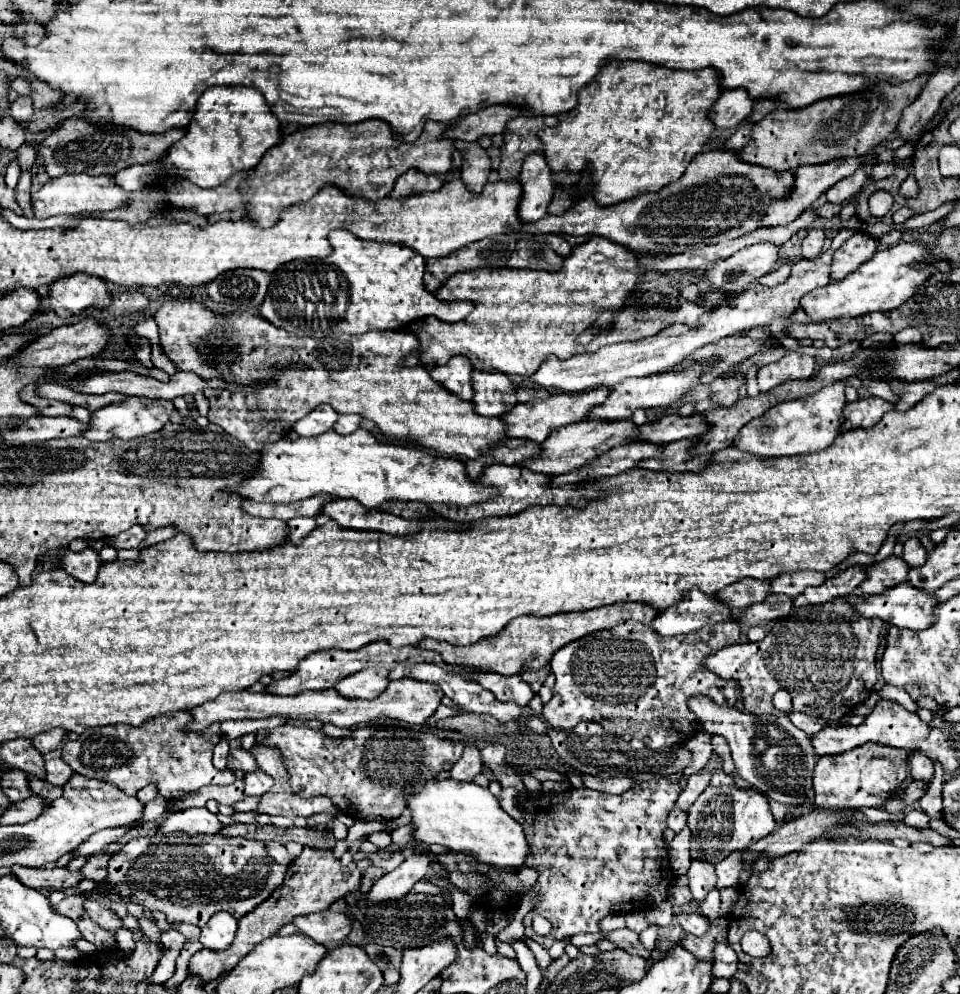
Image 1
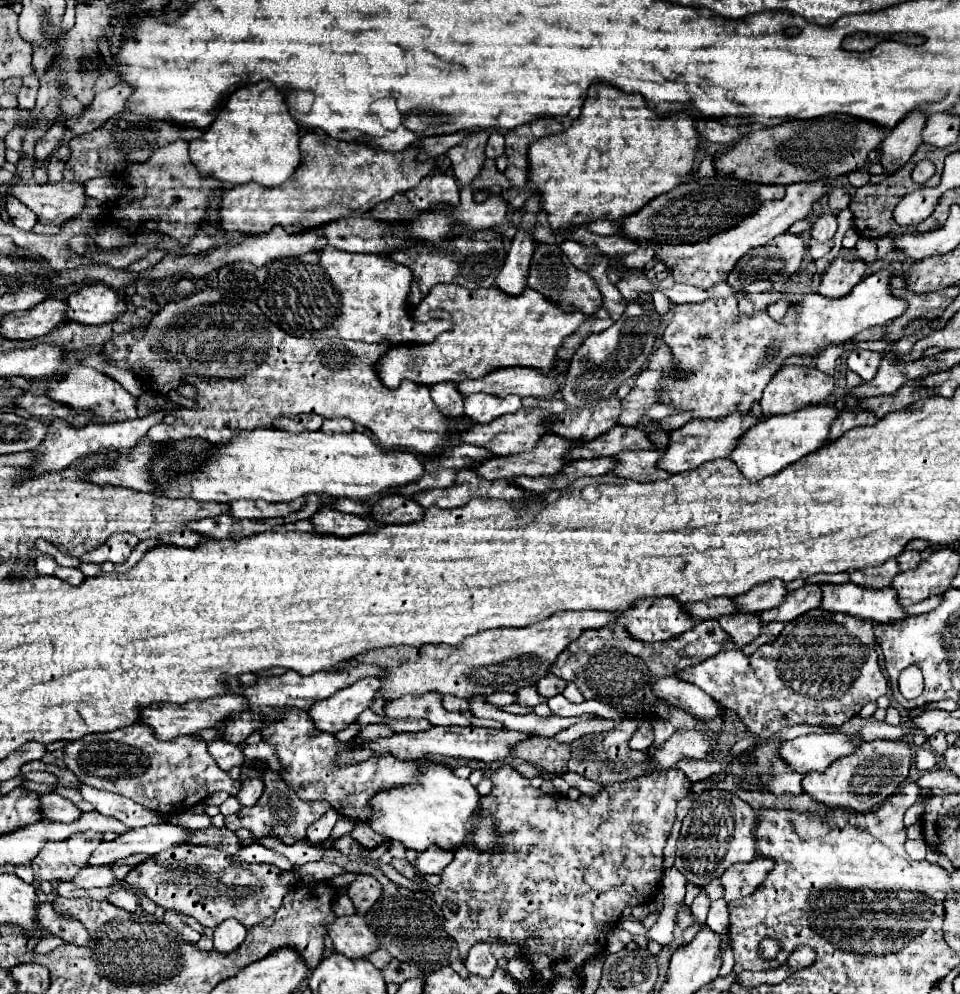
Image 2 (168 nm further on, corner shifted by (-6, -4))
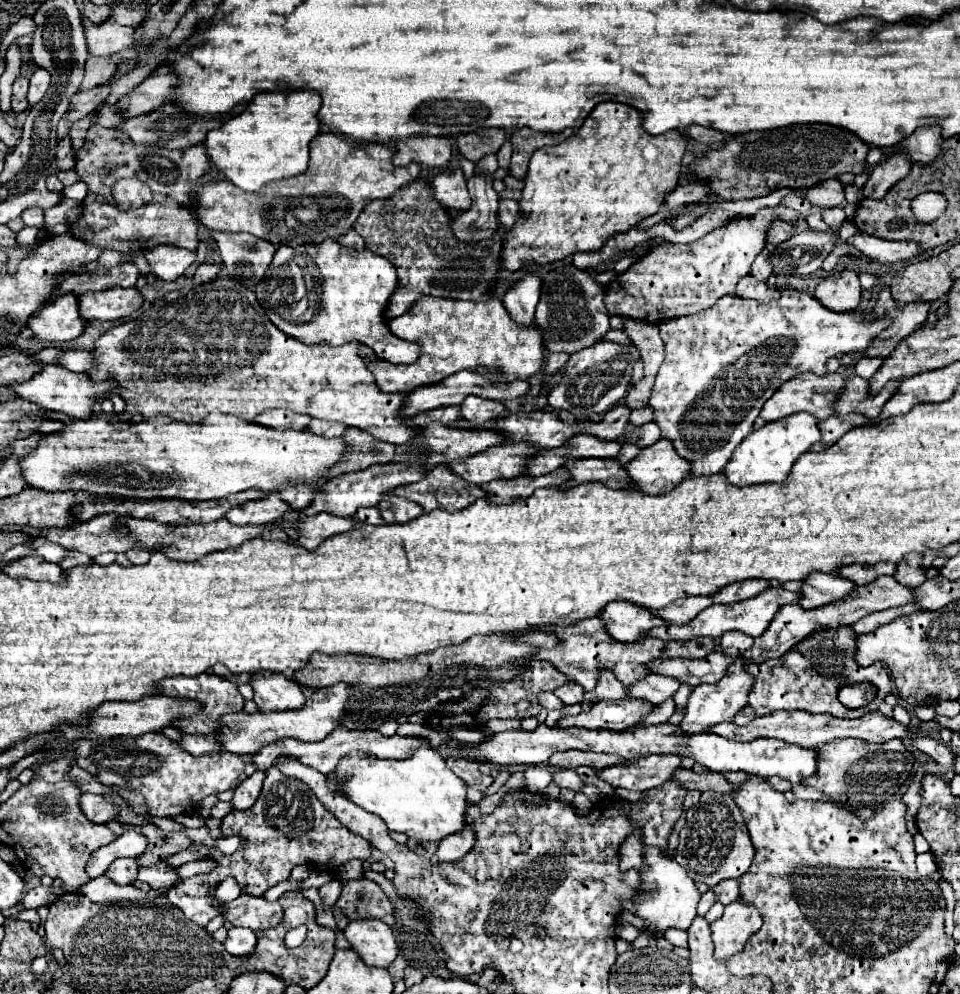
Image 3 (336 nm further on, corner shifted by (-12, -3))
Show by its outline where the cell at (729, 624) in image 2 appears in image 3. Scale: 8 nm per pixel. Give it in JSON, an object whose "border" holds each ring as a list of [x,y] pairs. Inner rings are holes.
{"border":[[[730,632],[720,638],[720,650],[726,656],[742,656],[752,646],[752,642],[754,642],[754,638],[746,636],[746,634]]]}

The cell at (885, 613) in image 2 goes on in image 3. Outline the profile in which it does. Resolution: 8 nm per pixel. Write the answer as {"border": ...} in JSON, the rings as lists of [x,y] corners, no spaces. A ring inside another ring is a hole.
{"border":[[[810,572],[804,580],[802,580],[802,588],[800,588],[800,600],[798,604],[806,610],[836,602],[836,598],[844,598],[846,594],[850,594],[850,590],[854,590],[854,582],[840,578],[838,574],[814,574]]]}

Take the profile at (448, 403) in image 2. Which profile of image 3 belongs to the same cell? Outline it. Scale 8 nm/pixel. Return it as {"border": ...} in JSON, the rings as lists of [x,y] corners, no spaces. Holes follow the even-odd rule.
{"border":[[[446,406],[446,408],[426,412],[426,416],[430,416],[432,420],[442,422],[444,426],[448,426],[448,424],[452,424],[452,422],[456,422],[460,418],[460,410],[458,410],[458,406]]]}

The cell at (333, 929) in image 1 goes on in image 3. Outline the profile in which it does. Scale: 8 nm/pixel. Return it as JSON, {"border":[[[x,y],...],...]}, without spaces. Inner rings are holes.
{"border":[[[378,920],[350,922],[344,930],[352,948],[362,956],[364,964],[376,968],[388,968],[398,956],[398,942],[394,932]]]}

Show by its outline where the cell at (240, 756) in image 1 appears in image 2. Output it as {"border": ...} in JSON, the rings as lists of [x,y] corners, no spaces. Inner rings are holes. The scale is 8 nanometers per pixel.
{"border":[[[212,741],[208,745],[208,751],[212,751],[212,757],[224,771],[230,771],[232,767],[244,763],[244,755],[238,745],[232,745],[228,741]]]}

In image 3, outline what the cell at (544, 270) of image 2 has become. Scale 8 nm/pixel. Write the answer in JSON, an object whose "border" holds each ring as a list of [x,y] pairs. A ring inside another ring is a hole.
{"border":[[[558,262],[556,270],[548,270],[542,268],[542,294],[540,294],[540,302],[536,306],[536,318],[534,318],[534,326],[542,332],[542,344],[548,352],[566,352],[566,354],[574,354],[578,350],[584,350],[596,342],[604,340],[604,334],[610,330],[608,324],[608,312],[604,306],[604,286],[596,284],[594,278],[584,272],[578,270],[576,266],[562,266]]]}

